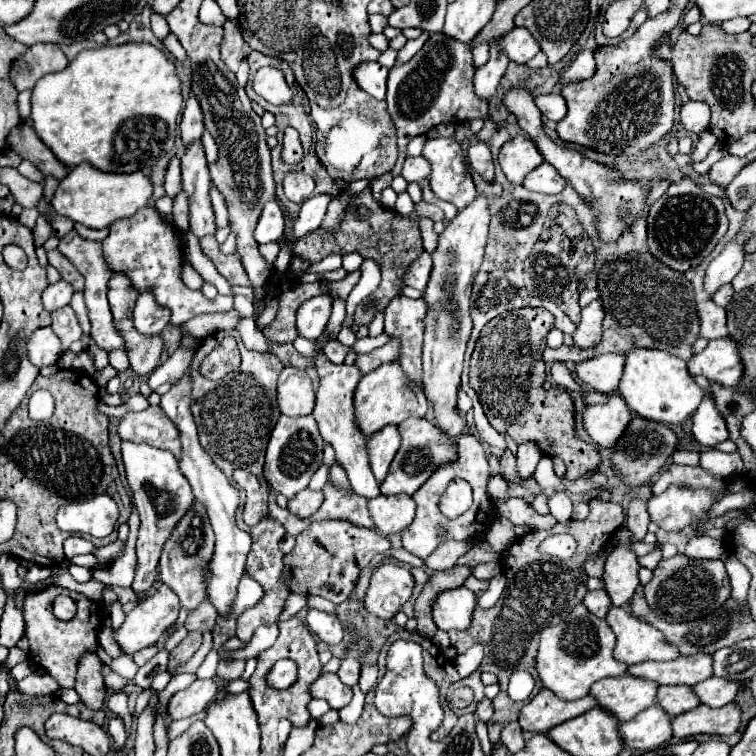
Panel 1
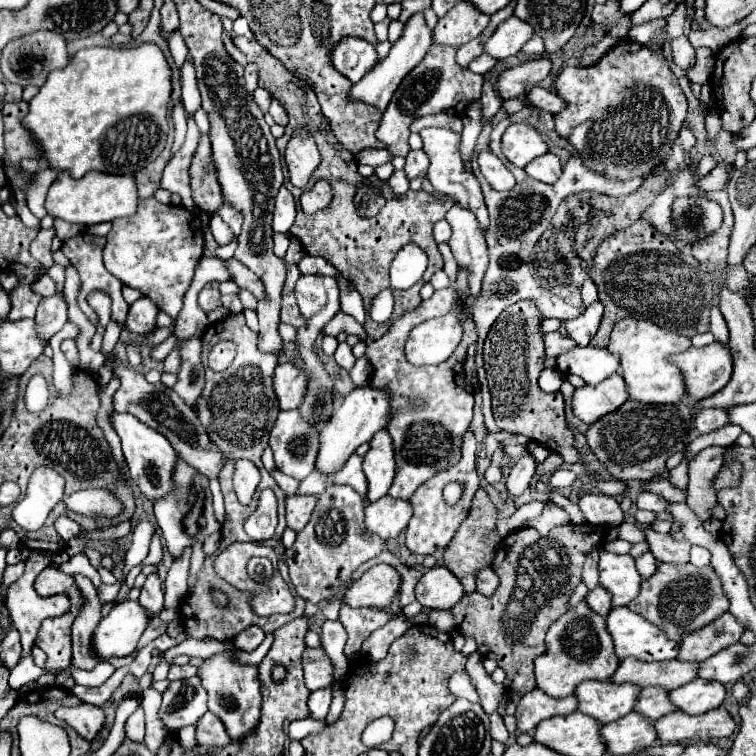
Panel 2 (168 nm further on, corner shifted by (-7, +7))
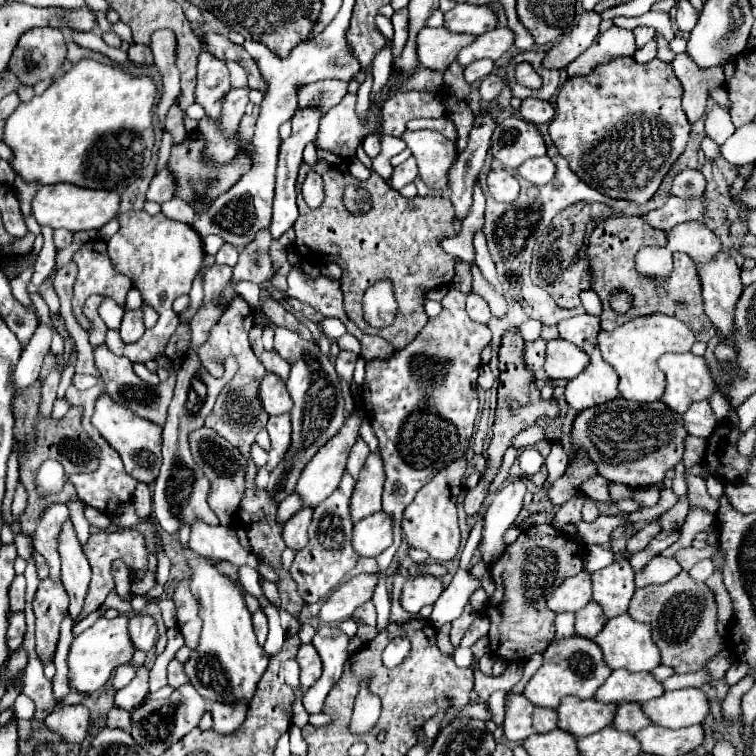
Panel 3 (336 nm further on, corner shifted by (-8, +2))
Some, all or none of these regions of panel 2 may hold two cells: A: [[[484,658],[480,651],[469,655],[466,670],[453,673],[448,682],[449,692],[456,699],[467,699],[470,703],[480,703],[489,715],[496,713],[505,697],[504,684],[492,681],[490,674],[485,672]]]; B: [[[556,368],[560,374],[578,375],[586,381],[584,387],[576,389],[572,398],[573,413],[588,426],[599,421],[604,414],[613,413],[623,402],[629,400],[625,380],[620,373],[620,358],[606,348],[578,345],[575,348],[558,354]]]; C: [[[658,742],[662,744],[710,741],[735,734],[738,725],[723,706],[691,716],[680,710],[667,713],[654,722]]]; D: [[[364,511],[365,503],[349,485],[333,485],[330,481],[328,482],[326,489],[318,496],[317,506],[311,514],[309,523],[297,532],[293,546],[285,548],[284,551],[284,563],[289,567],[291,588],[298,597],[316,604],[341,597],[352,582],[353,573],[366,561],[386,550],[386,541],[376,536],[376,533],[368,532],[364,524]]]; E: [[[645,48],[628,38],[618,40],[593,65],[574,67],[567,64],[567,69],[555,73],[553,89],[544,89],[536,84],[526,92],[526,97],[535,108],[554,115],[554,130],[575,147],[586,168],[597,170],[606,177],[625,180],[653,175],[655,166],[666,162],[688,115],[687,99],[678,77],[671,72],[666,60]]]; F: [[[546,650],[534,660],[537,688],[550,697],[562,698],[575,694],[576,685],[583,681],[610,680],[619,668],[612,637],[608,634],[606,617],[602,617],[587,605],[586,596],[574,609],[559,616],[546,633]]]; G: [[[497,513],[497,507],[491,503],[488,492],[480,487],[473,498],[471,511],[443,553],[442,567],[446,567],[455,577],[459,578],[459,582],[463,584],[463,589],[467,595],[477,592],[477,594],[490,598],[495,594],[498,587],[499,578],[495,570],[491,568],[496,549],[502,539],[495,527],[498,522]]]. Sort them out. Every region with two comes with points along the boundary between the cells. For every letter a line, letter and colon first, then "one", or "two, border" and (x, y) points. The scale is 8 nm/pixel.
A: two, border (466, 670), (470, 681), (476, 689), (480, 702)
B: two, border (619, 373), (613, 374), (597, 384), (587, 384)
C: one
D: one
E: two, border (553, 88), (567, 103), (565, 108), (554, 116)
F: one
G: two, border (490, 566), (484, 567), (476, 575), (476, 591)

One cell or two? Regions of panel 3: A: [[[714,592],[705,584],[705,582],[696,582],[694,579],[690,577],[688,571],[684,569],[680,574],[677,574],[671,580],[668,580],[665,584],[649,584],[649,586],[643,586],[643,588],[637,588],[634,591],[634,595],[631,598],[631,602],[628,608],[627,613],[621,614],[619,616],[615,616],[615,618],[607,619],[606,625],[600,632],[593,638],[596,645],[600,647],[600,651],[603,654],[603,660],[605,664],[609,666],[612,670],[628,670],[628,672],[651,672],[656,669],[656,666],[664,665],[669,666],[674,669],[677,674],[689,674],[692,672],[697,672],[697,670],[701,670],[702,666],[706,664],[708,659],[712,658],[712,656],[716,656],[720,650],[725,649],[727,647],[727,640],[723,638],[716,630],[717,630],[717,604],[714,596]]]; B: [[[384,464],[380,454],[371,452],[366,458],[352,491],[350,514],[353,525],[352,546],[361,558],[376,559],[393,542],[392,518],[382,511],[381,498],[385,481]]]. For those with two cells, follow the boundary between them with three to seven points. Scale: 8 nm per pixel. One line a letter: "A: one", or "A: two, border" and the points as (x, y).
A: two, border (627, 613), (649, 627), (651, 640), (659, 652), (660, 664)
B: two, border (381, 511), (379, 510), (363, 517), (354, 524)

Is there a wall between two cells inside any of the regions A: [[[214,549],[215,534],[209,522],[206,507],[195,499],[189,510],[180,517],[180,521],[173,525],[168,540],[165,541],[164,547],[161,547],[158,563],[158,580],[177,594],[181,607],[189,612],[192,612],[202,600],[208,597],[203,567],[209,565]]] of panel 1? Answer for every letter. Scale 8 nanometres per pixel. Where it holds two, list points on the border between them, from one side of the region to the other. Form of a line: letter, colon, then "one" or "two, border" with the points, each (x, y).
A: one

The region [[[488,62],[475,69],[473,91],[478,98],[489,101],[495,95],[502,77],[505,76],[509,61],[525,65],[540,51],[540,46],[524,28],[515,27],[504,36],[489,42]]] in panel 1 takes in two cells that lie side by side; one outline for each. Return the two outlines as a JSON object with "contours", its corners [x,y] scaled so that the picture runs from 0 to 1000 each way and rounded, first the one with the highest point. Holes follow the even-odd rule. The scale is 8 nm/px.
{"contours":[[[[681,36],[660,49],[657,63],[667,69],[673,81],[684,86],[694,86],[698,79],[714,67],[714,61],[693,37]]],[[[656,49],[647,56],[646,82],[640,89],[628,91],[627,97],[626,120],[632,130],[642,134],[647,134],[655,126],[664,102],[668,101],[671,87],[673,87],[673,77],[657,63],[659,52],[660,49]]]]}

